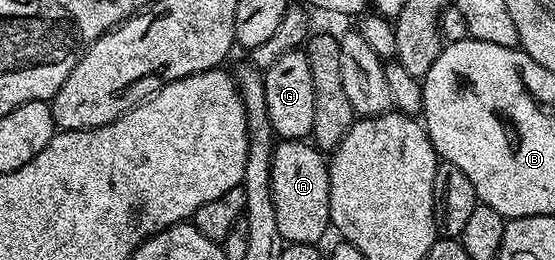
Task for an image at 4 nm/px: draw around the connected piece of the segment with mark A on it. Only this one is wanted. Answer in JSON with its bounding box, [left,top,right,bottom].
[271,140,331,244]

